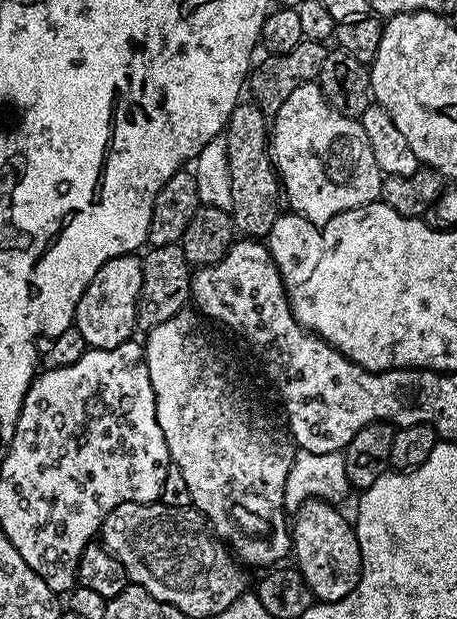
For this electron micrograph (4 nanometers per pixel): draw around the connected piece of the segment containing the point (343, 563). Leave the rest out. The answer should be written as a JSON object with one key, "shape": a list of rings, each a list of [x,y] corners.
{"shape":[[[321,500],[305,502],[299,506],[292,518],[292,558],[295,558],[296,568],[304,576],[308,588],[314,593],[318,602],[335,602],[348,596],[356,588],[360,573],[360,544],[358,531],[353,525],[346,523],[344,515],[338,511],[337,505]]]}

